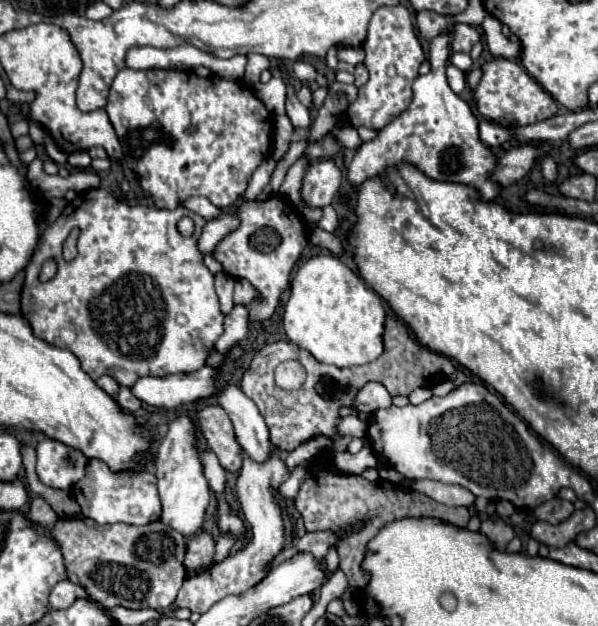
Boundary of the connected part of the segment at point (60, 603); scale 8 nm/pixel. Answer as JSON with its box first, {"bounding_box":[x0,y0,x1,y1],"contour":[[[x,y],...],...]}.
{"bounding_box":[50,581,86,609],"contour":[[[62,581],[50,593],[50,609],[66,609],[80,597],[86,597],[86,591],[82,587],[72,581]]]}

